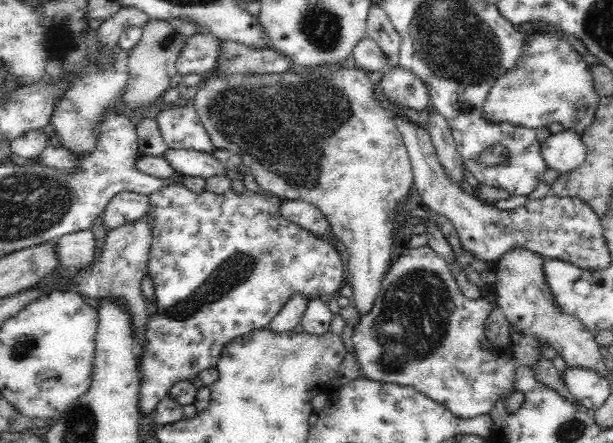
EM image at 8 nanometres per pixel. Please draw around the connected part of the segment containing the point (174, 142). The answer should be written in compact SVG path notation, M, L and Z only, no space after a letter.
M192 103L161 111L156 117L160 133L169 149L196 150L212 154L216 148L201 124Z

